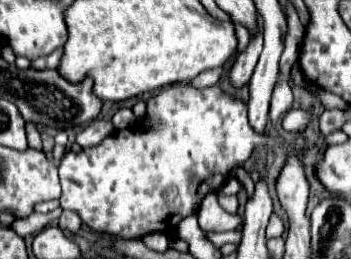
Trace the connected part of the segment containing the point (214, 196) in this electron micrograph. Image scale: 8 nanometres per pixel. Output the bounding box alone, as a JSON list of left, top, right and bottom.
[198,193,242,233]

